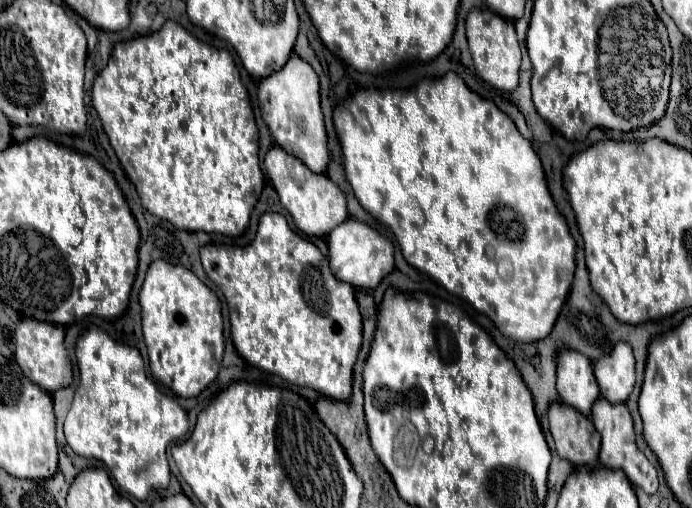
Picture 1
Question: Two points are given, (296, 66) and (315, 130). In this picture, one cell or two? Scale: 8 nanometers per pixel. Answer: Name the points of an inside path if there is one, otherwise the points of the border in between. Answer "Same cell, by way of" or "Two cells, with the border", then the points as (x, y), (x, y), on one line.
Same cell, by way of (301, 98)

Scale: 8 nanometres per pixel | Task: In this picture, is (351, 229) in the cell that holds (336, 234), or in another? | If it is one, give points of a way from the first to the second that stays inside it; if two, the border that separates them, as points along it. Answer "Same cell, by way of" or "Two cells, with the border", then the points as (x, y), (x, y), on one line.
Same cell, by way of (343, 233)

